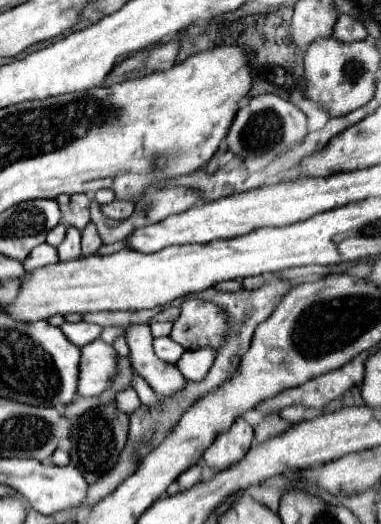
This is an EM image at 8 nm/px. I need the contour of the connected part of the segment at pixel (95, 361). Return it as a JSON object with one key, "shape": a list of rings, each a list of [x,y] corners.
{"shape":[[[94,340],[82,348],[80,360],[80,396],[100,396],[108,390],[118,374],[118,354],[104,340]]]}

